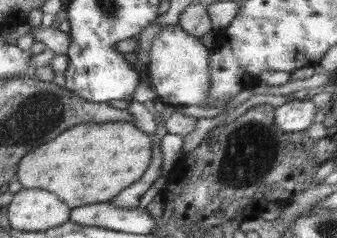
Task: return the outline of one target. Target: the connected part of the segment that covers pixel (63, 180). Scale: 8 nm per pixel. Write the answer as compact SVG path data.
M131 122L78 124L22 156L16 175L22 188L52 192L74 209L111 201L124 188L140 181L151 158L152 138Z

